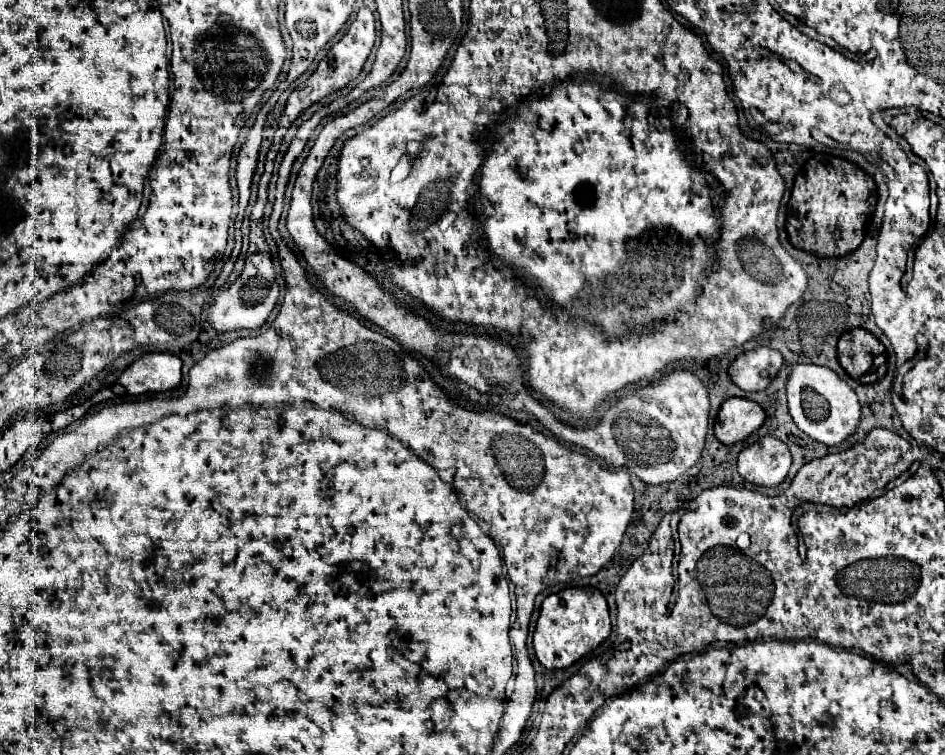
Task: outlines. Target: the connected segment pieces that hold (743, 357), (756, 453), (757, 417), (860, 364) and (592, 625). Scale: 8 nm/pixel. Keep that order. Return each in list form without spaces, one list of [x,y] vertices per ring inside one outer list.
[[[757,347],[735,357],[729,365],[729,379],[745,391],[763,391],[783,365],[779,351],[769,347]]]
[[[771,435],[755,441],[739,453],[739,473],[745,481],[759,487],[775,487],[783,483],[791,467],[787,445]]]
[[[731,397],[723,401],[717,421],[715,421],[715,437],[725,443],[733,445],[737,441],[743,441],[747,435],[757,431],[765,421],[765,411],[761,411],[761,405],[741,399],[741,397]]]
[[[863,327],[843,333],[837,343],[837,359],[841,367],[859,383],[875,383],[883,379],[885,365],[877,365],[877,357],[883,353],[883,343]]]
[[[569,587],[547,595],[541,607],[541,615],[533,633],[535,655],[547,669],[565,669],[591,653],[611,633],[609,607],[605,597],[595,587]]]

